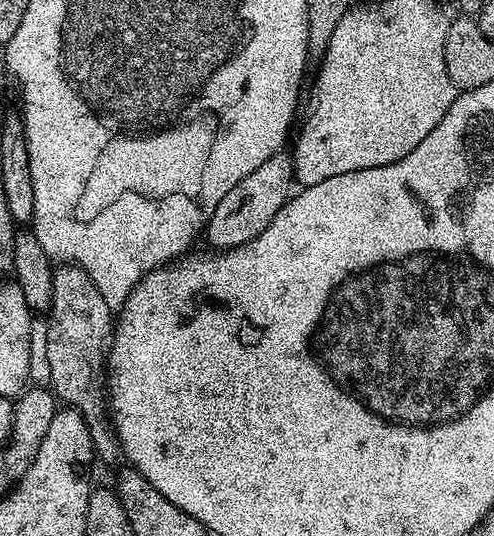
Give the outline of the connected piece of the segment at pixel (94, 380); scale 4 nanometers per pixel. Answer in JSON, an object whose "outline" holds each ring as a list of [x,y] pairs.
{"outline":[[[62,264],[54,271],[52,280],[52,304],[48,311],[50,323],[46,326],[46,366],[50,369],[53,393],[62,398],[67,407],[81,414],[88,424],[97,461],[122,462],[124,455],[118,433],[114,431],[111,411],[108,409],[108,355],[112,349],[112,308],[100,296],[100,290],[86,272],[73,264]]]}

